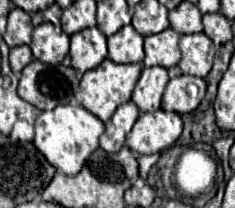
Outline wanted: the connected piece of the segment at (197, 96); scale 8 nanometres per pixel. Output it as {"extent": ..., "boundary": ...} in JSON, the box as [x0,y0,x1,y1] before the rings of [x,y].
{"extent":[161,75,207,115],"boundary":[[[193,75],[173,77],[165,89],[161,109],[175,111],[179,115],[191,113],[205,97],[205,89],[207,85],[201,77],[193,77]]]}

